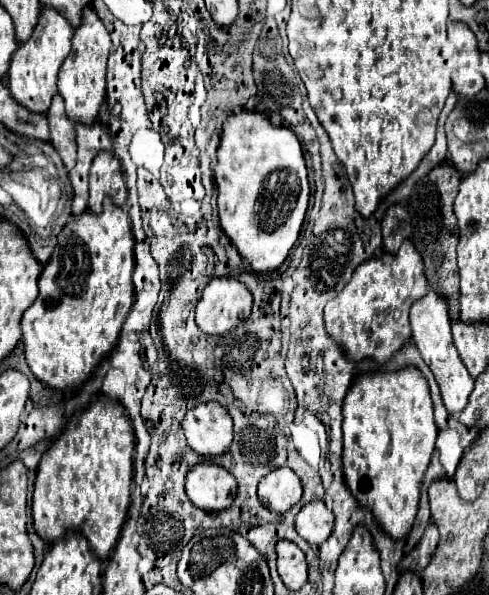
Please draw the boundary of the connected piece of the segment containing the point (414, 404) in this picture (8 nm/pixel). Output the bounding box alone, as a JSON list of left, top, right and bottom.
[343,366,437,538]

